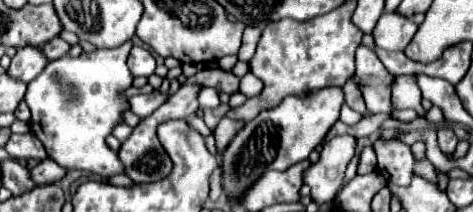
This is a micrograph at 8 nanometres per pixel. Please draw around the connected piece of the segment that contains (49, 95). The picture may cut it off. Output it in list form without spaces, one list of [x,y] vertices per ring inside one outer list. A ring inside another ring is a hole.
[[[126,41],[116,49],[96,49],[78,57],[60,57],[56,61],[50,61],[46,69],[28,85],[24,99],[32,111],[30,129],[42,141],[48,157],[58,161],[58,165],[62,165],[64,169],[82,169],[100,177],[122,173],[122,163],[118,161],[118,155],[106,145],[104,139],[112,133],[112,127],[122,121],[120,113],[128,109],[122,91],[132,85],[132,75],[126,67],[126,59],[132,47],[134,43]]]

